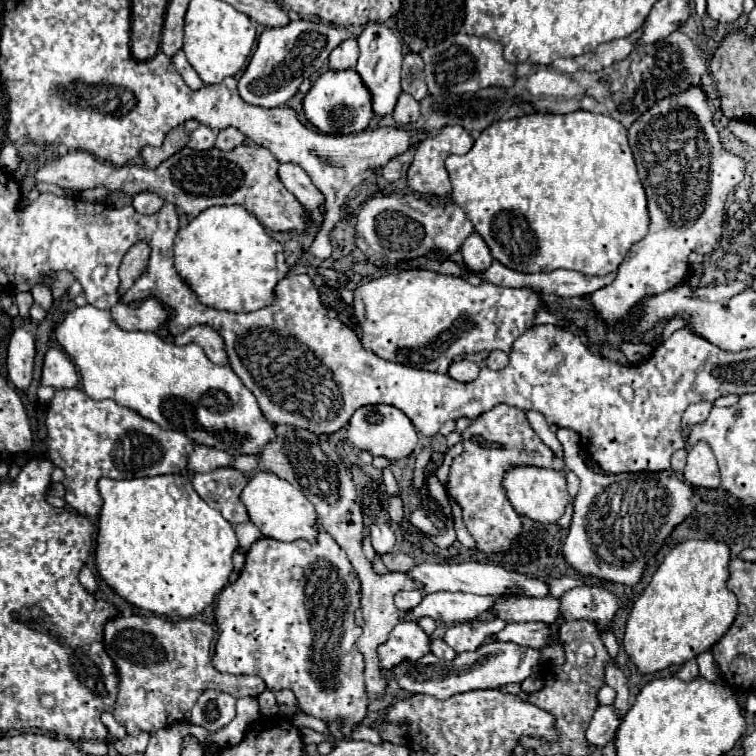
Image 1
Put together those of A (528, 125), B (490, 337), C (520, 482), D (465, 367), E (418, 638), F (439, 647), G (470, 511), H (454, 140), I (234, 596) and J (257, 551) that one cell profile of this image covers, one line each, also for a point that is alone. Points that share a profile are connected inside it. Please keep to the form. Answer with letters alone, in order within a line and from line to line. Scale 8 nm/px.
A
B
C
D
E
F
G
H
I J

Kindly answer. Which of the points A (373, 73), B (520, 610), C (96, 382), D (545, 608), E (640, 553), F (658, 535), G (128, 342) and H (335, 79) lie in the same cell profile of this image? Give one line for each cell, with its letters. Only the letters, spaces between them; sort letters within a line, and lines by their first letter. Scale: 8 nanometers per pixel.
A
B D
C G
E F
H

